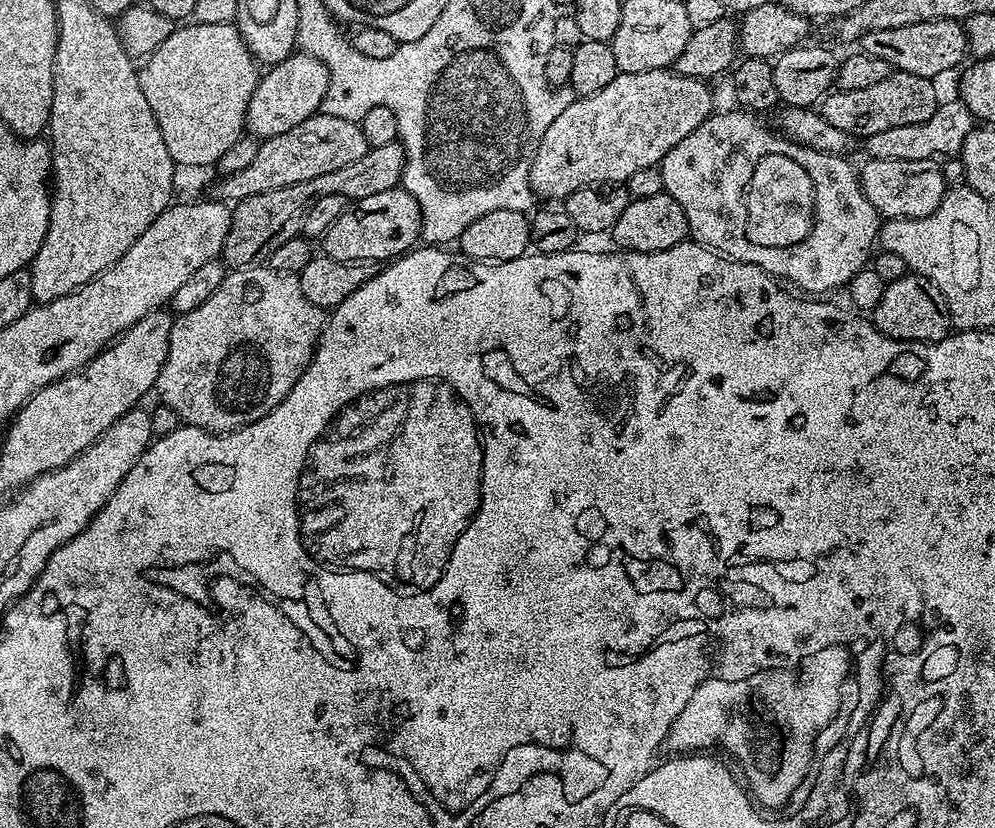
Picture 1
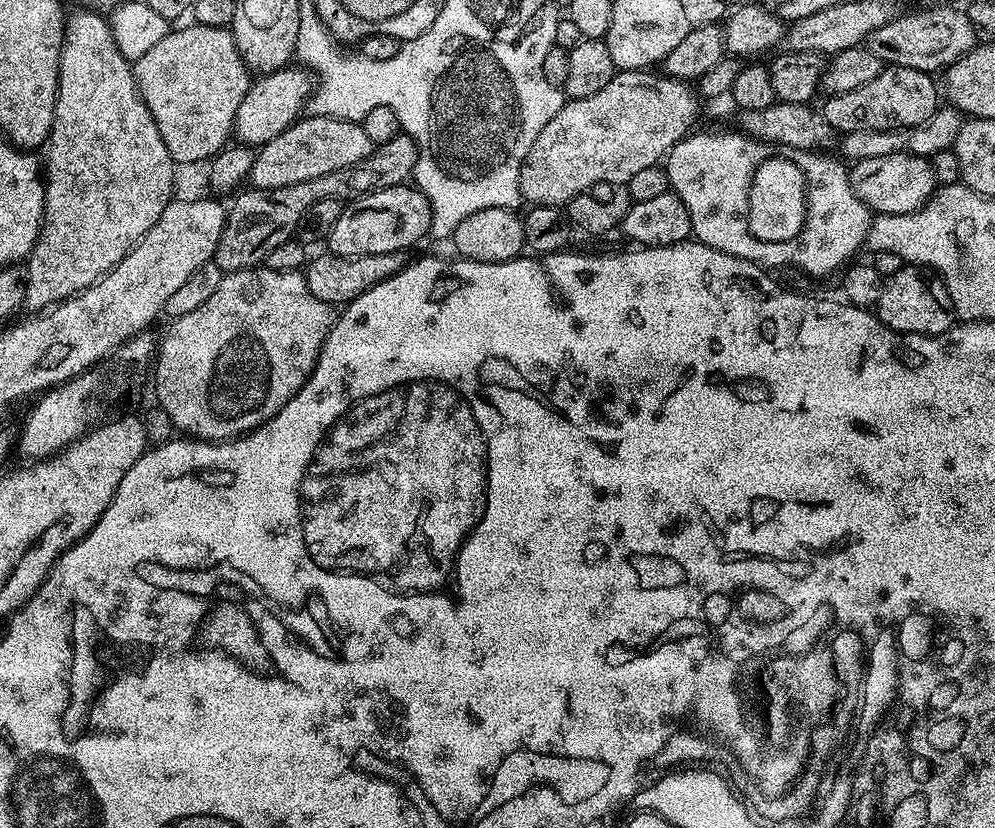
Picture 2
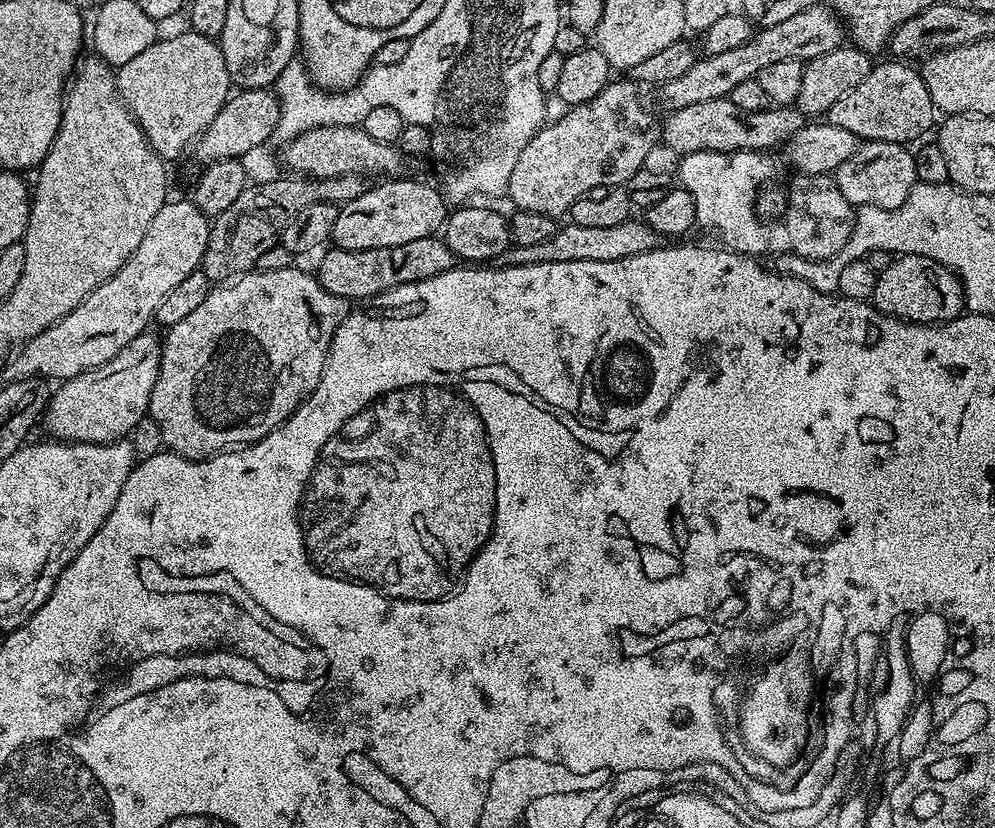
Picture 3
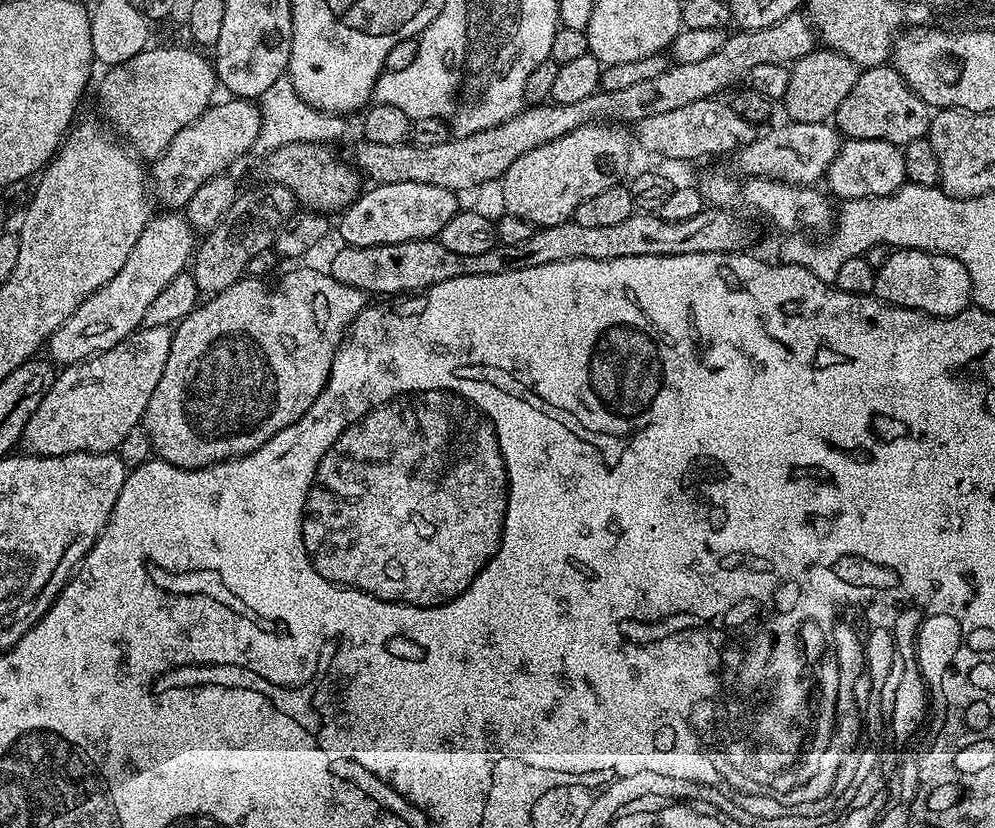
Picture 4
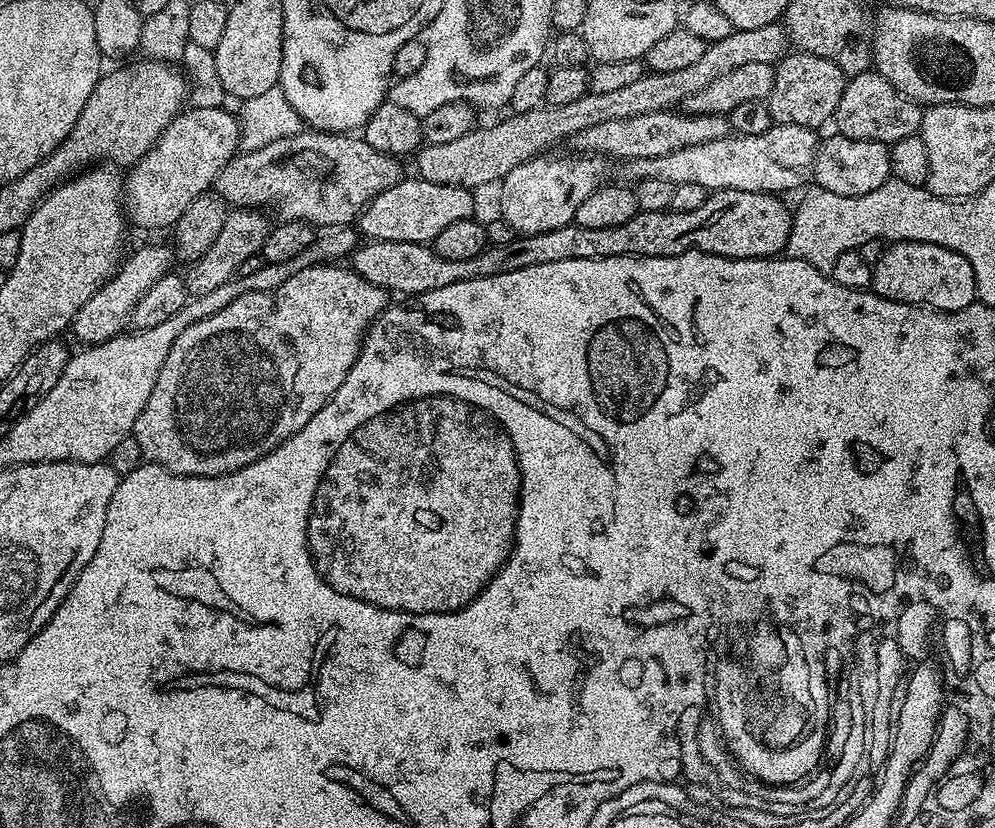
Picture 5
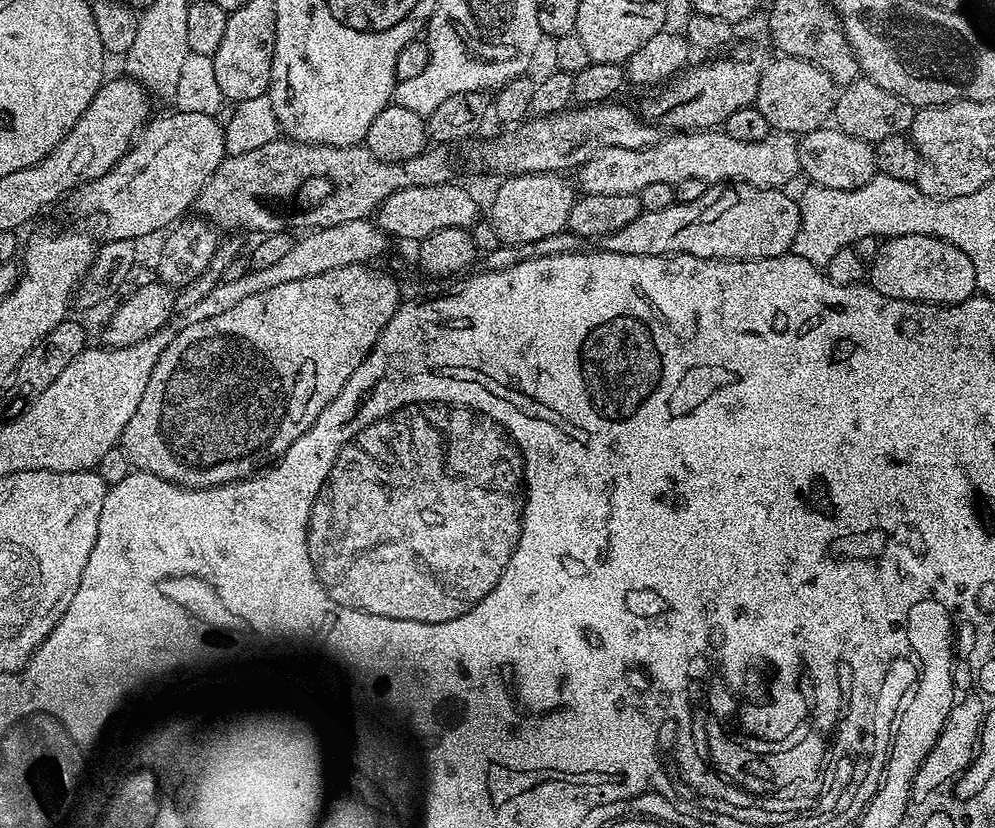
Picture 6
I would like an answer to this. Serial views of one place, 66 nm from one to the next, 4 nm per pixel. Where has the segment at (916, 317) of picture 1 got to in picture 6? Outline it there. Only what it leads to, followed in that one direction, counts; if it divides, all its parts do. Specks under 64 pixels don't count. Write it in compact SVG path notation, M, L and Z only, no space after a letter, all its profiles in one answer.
M918 234L890 236L879 245L877 256L870 263L870 287L891 300L915 300L917 304L937 306L960 304L964 300L971 300L978 292L974 262L970 262L970 258L966 258L966 254L958 250L958 246L937 236L919 236Z

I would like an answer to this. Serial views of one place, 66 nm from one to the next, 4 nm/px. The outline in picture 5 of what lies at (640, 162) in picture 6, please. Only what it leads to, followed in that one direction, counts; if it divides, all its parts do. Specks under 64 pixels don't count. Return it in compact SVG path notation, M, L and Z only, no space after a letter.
M776 122L770 130L757 136L729 134L714 142L702 142L702 146L674 150L659 158L660 169L655 168L655 163L645 163L643 175L649 178L658 172L661 180L671 184L697 184L706 190L729 188L785 194L795 188L803 189L813 179L818 147L816 136L811 128Z

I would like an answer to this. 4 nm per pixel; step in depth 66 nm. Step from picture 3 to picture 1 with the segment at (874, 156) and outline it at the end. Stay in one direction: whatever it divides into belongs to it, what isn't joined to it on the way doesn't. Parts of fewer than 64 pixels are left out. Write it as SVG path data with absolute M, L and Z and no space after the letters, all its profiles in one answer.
M869 159L859 171L863 192L871 204L887 219L912 219L932 214L947 191L944 175L936 160Z

